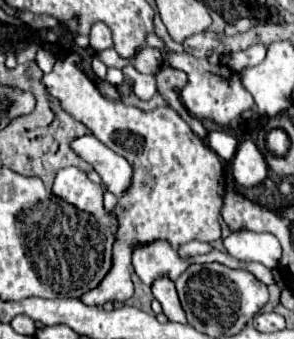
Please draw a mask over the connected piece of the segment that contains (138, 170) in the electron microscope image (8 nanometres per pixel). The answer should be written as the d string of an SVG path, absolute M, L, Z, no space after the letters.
M79 54L57 60L53 70L43 74L41 82L47 94L57 98L65 112L85 124L97 140L123 156L133 168L131 184L115 206L117 230L111 270L97 288L81 296L85 304L103 306L107 300L125 302L133 296L133 248L157 240L167 240L173 248L179 248L191 240L211 244L221 238L219 213L225 194L225 170L217 168L219 163L222 166L221 159L204 144L204 140L191 132L187 122L173 108L166 105L143 112L141 108L127 106L121 100L105 98L97 84L79 68Z

